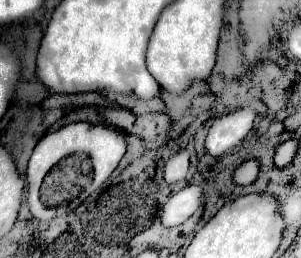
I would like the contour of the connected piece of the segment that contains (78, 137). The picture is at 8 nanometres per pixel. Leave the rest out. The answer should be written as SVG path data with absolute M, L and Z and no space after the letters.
M70 123L66 127L60 127L56 133L48 133L44 135L38 145L34 147L34 153L28 161L28 171L26 171L26 181L28 181L28 205L30 205L30 213L32 219L44 219L48 221L48 215L38 215L38 189L42 185L42 179L48 175L48 171L52 167L56 167L62 159L66 157L80 157L86 155L92 161L92 169L94 169L94 183L92 189L98 189L108 177L110 173L116 169L116 165L120 163L122 155L126 151L126 143L124 143L124 133L118 129L110 129L110 127L102 127L102 125L90 125L90 123Z

